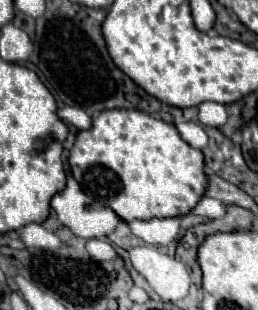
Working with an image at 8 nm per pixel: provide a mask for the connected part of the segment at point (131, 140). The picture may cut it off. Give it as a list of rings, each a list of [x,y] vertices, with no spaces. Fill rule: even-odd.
[[[105,110],[93,118],[93,126],[77,134],[75,146],[69,150],[69,164],[81,190],[109,206],[125,222],[183,216],[197,206],[207,184],[207,174],[203,172],[203,152],[191,148],[173,124],[157,120],[139,110]]]

